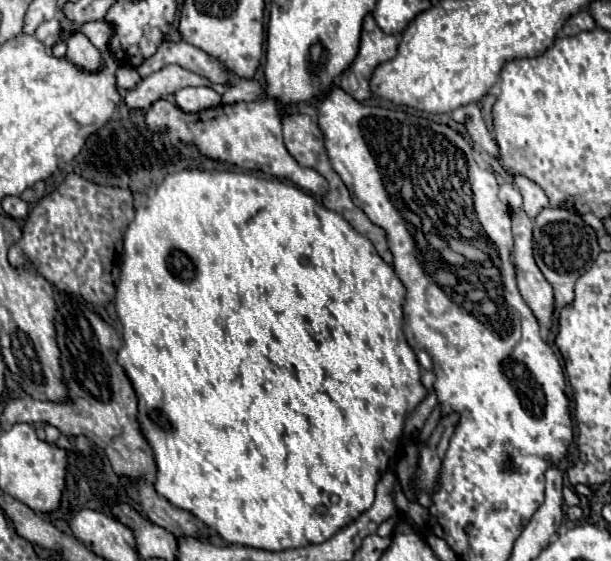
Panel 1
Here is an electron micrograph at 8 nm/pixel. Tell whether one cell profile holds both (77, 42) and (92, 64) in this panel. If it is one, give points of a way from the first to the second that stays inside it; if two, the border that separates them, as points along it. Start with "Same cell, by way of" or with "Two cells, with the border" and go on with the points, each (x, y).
Same cell, by way of (83, 61)

